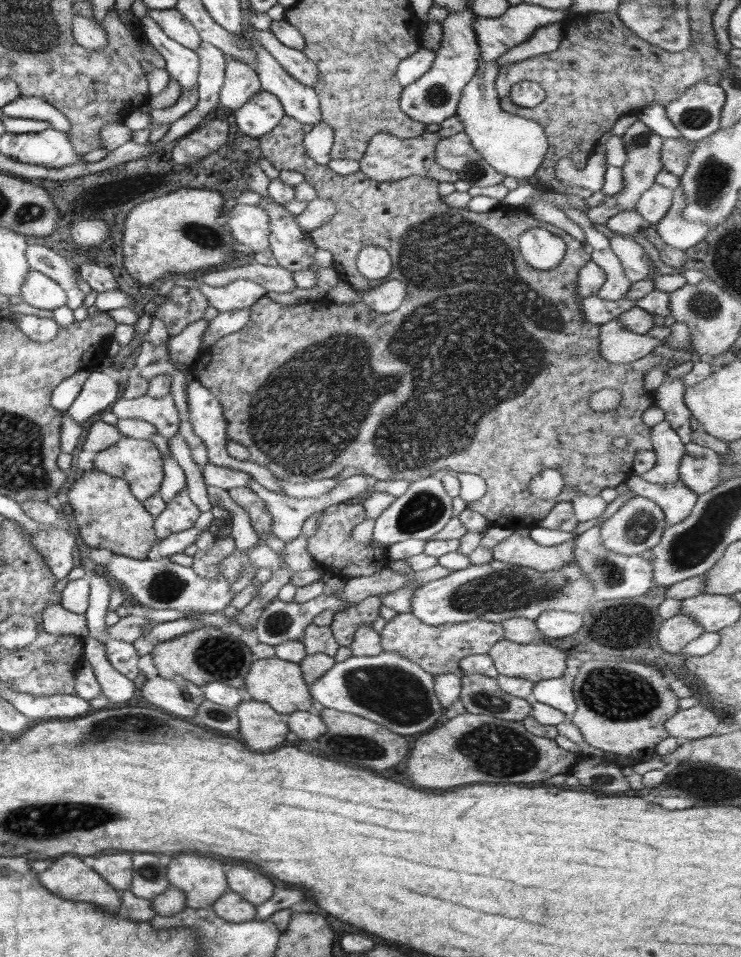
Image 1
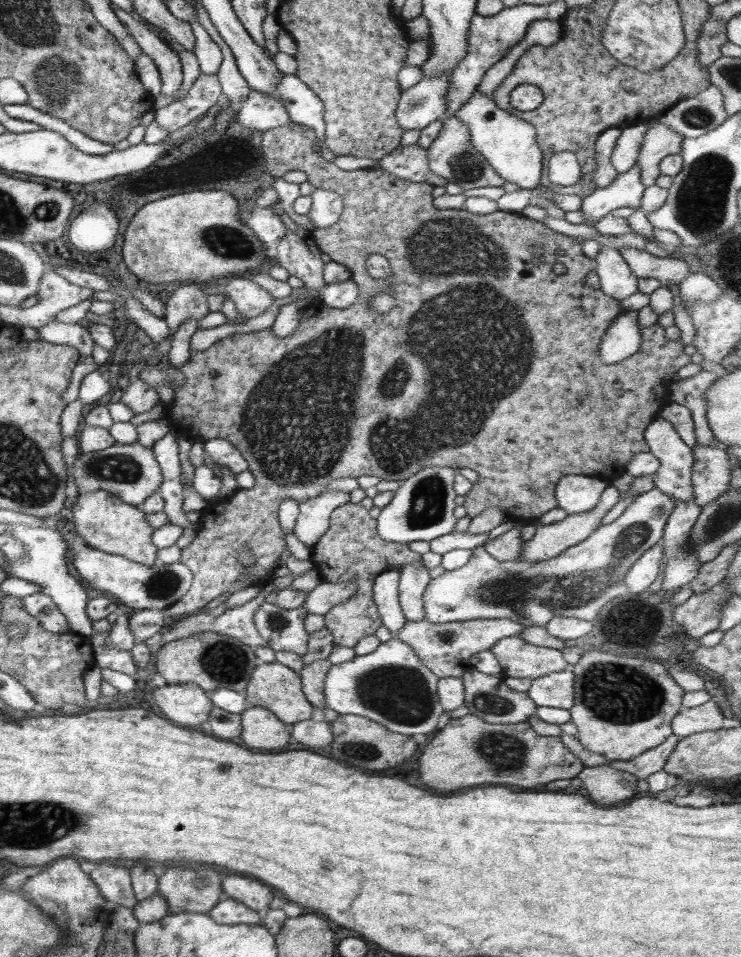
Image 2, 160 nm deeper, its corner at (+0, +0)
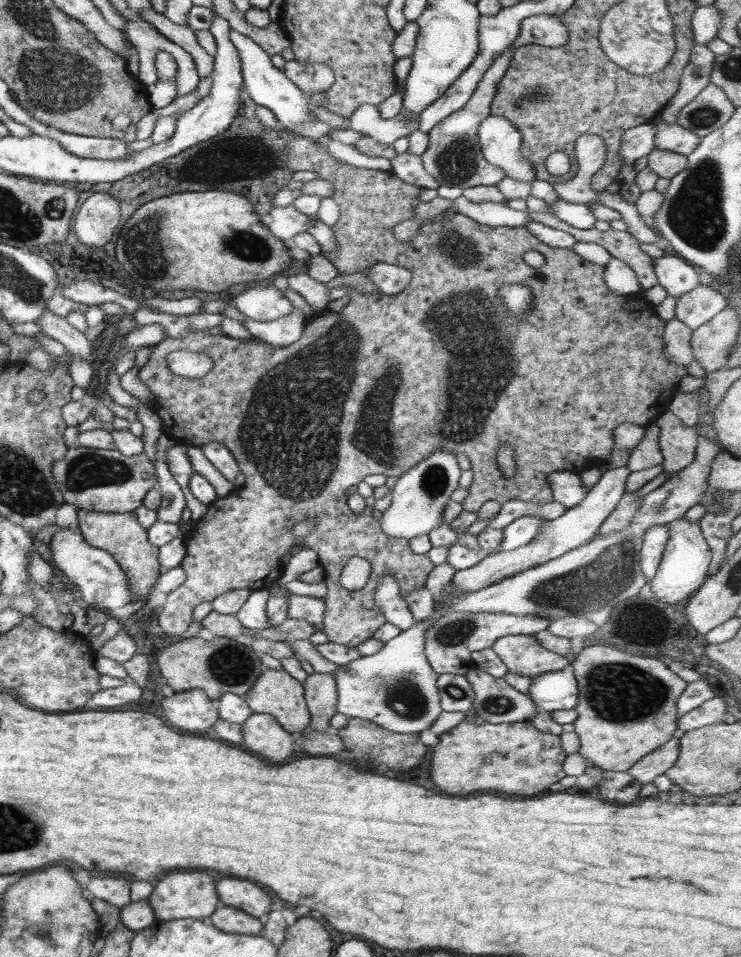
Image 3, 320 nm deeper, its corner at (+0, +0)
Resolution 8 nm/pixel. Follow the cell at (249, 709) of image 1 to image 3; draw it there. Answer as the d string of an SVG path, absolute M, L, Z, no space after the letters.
M251 713L243 725L248 751L270 762L284 762L295 752L294 734L286 732L270 714Z

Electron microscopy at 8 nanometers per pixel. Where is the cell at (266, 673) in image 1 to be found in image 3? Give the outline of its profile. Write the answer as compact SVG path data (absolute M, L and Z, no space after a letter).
M284 669L265 670L242 697L252 713L270 714L286 732L297 735L309 726L311 714L305 703L303 683L292 678Z

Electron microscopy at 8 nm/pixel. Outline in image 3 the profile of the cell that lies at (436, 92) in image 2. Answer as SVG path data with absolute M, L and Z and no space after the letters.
M364 103L355 108L349 118L350 128L362 132L380 144L393 144L396 139L408 136L418 129L419 114L401 112L393 118L382 119L376 107Z

